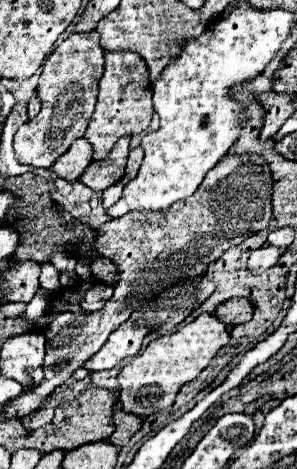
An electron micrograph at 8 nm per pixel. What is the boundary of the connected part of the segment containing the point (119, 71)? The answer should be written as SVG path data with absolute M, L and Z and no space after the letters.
M106 52L106 70L100 80L96 112L92 114L90 126L84 134L94 150L92 160L106 158L122 136L144 132L150 126L152 114L152 88L144 58L136 52Z

